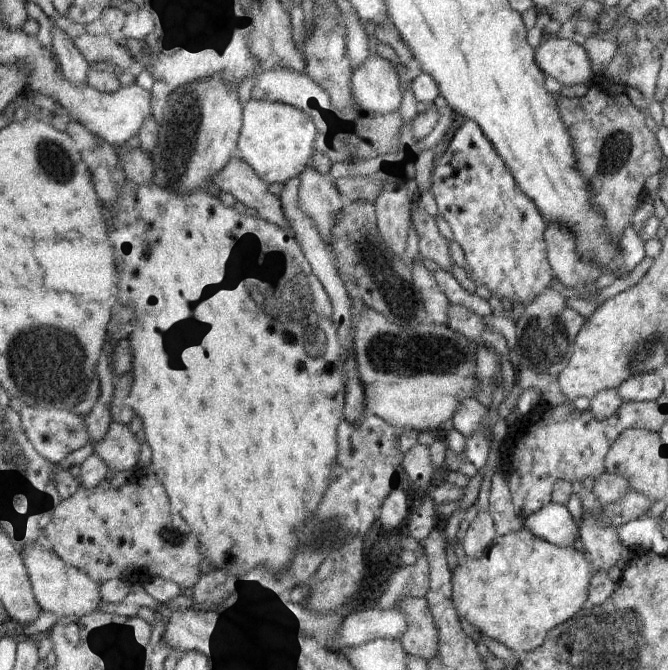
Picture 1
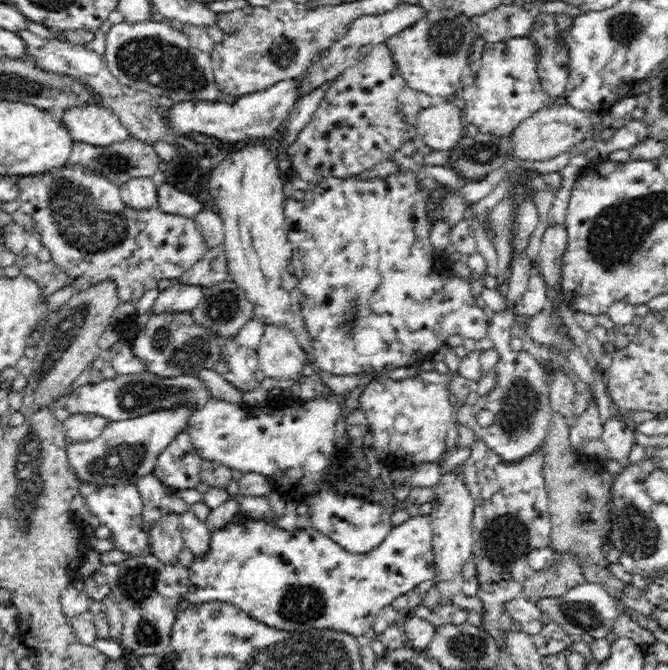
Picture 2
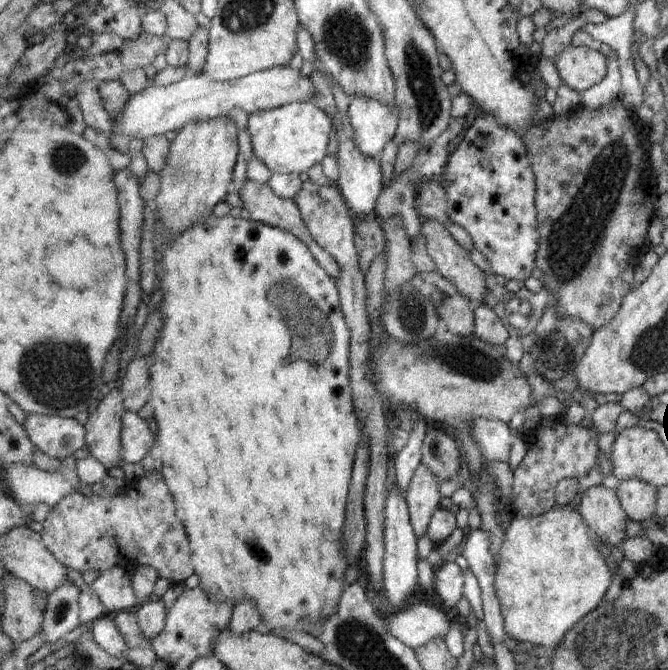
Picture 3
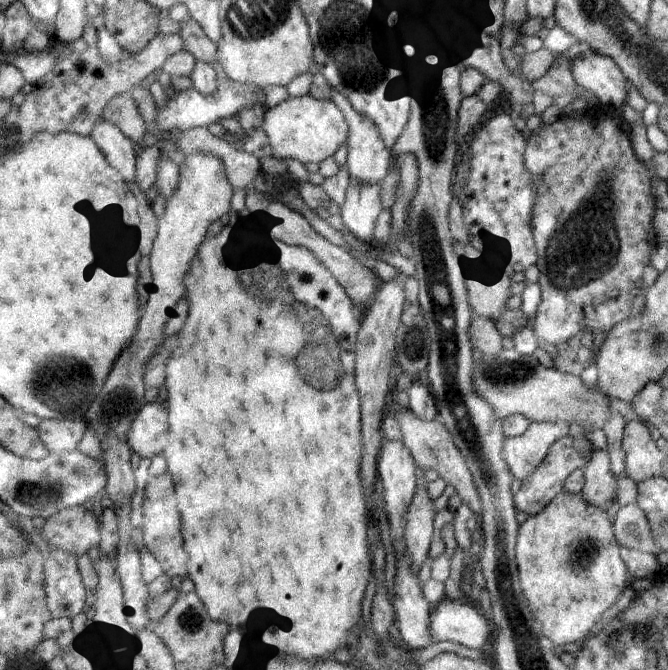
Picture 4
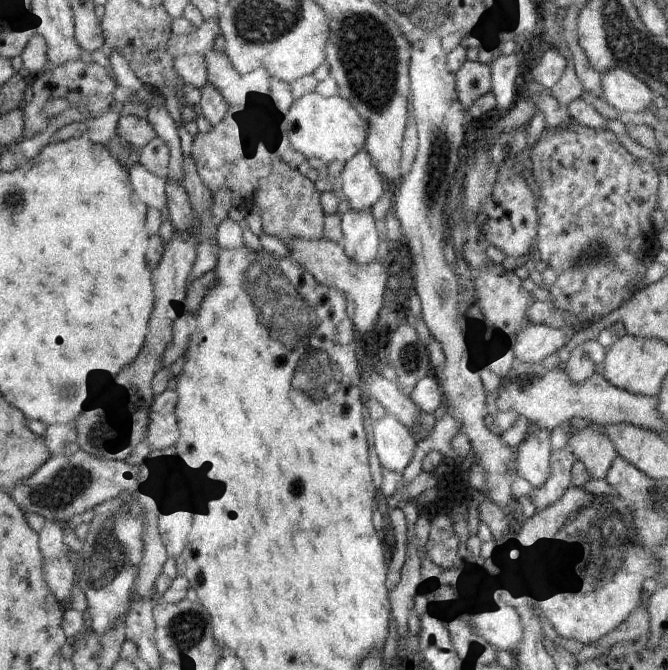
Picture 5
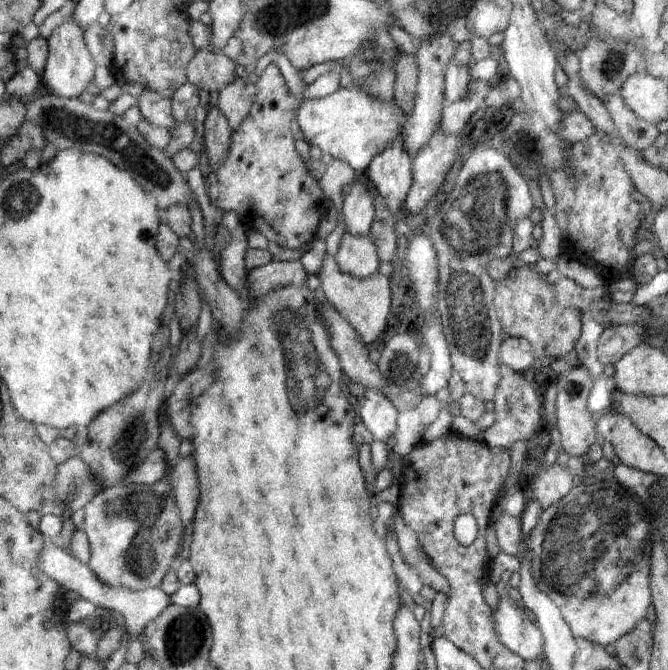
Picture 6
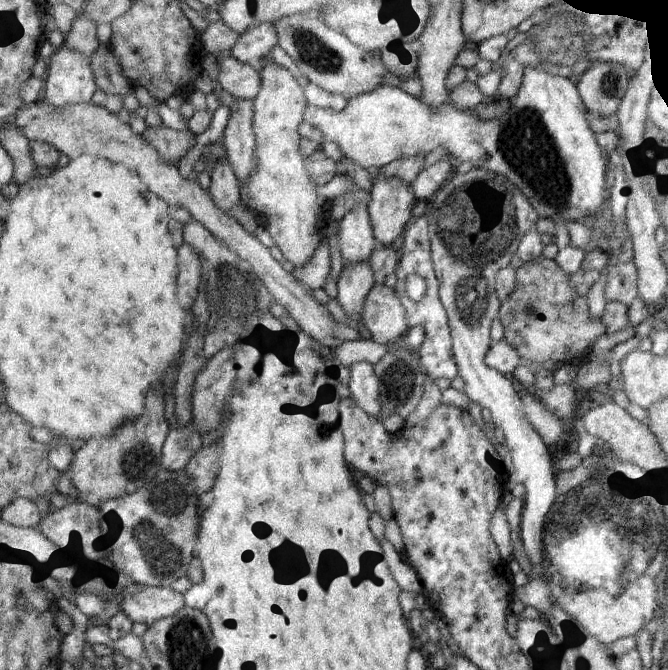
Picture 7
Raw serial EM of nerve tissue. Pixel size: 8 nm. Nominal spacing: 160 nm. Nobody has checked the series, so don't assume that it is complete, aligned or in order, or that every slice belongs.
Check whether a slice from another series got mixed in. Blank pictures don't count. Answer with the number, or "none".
2

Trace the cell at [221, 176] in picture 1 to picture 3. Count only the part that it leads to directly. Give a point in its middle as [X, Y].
[265, 207]

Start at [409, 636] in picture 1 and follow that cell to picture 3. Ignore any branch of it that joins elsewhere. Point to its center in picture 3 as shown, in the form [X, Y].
[434, 657]

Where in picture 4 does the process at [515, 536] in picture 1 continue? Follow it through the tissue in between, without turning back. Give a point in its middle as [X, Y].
[570, 570]

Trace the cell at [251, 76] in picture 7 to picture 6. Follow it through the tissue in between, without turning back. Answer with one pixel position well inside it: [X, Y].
[211, 71]

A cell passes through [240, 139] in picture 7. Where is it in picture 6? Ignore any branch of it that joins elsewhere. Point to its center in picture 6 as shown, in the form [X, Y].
[235, 101]

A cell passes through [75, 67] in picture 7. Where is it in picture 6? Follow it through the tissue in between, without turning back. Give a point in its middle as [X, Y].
[72, 68]

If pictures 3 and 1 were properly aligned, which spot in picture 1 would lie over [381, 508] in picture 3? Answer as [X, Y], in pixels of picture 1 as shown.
[381, 508]

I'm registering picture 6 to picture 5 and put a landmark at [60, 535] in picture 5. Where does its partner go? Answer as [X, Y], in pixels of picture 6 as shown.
[60, 535]

